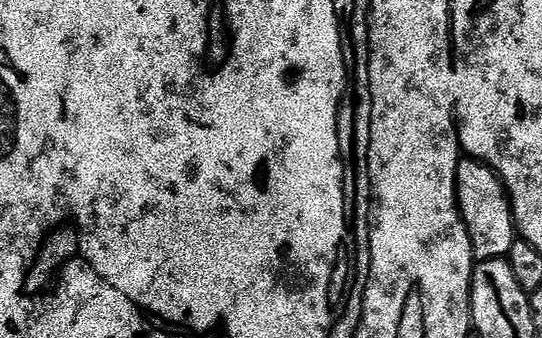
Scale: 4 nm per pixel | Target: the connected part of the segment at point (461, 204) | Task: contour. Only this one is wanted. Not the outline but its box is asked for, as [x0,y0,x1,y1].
[456,158,518,260]

